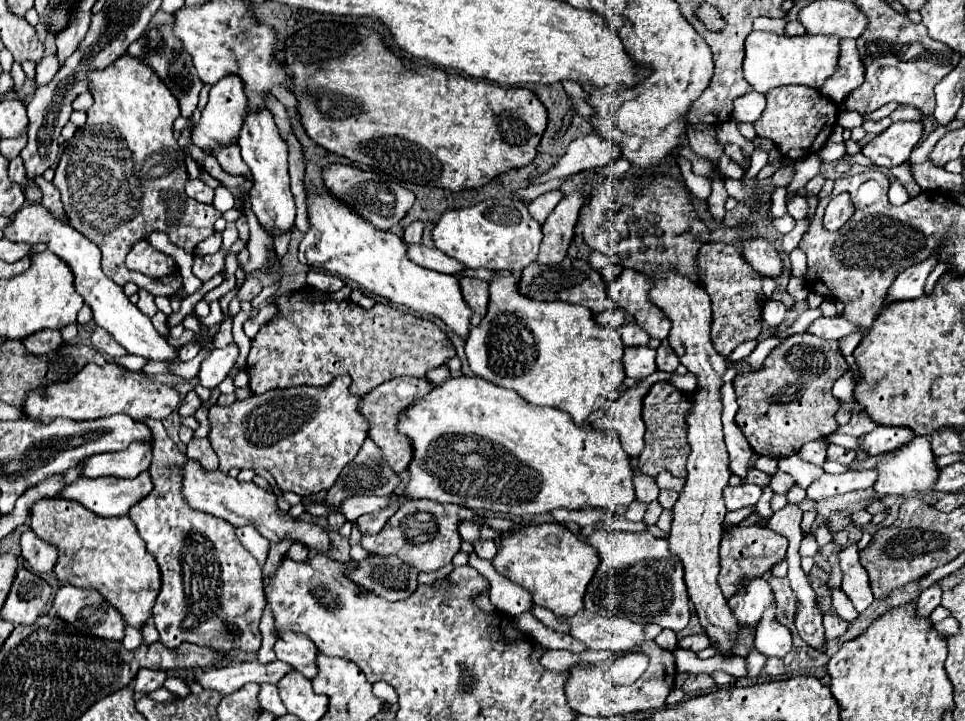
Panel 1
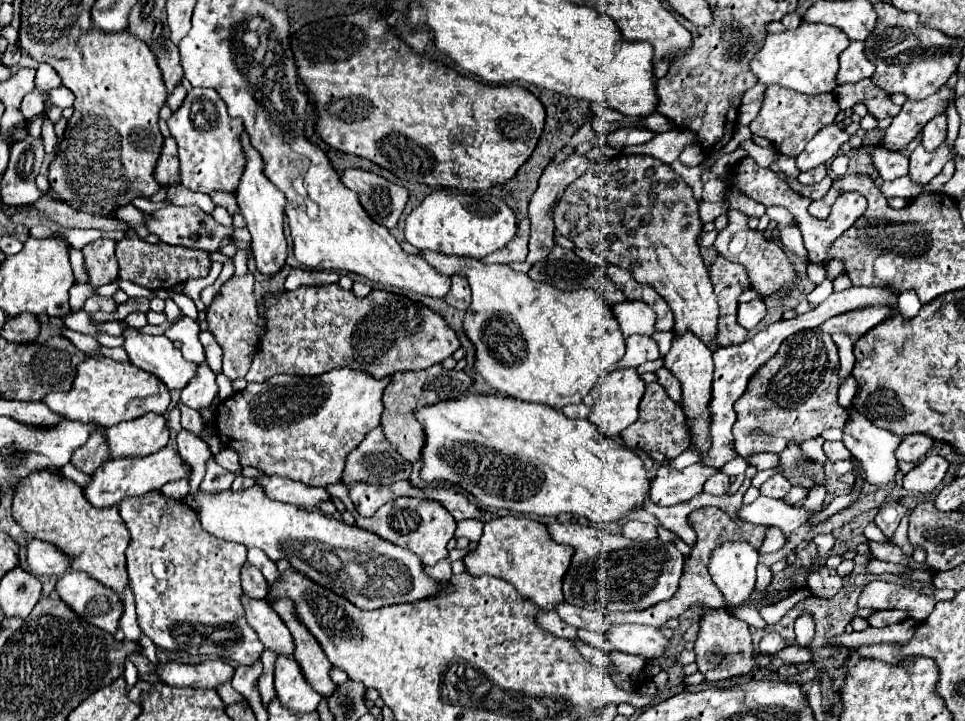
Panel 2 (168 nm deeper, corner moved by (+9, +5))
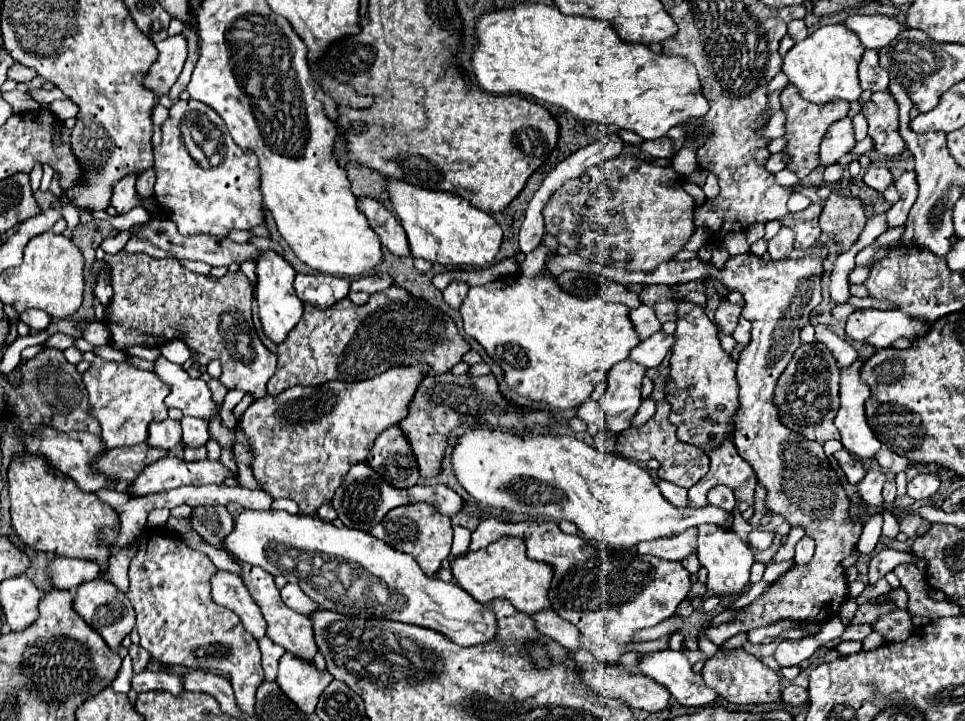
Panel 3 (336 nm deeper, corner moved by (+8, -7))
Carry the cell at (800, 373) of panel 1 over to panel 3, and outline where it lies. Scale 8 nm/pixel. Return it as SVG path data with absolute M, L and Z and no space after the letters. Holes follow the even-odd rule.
M815 342L815 344L803 344L797 348L797 354L789 362L785 374L781 376L781 382L777 382L777 408L781 414L781 422L789 426L791 430L803 434L809 440L825 444L831 438L839 438L839 430L835 428L833 420L839 406L839 366L831 352Z

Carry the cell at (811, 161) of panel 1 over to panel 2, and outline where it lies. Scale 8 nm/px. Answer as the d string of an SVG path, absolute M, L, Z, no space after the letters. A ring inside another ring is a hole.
M836 124L826 126L824 130L820 130L804 148L804 152L800 156L796 156L796 166L800 172L808 172L824 162L828 162L832 156L838 154L840 146L844 142L848 142L848 134L844 130L840 130Z

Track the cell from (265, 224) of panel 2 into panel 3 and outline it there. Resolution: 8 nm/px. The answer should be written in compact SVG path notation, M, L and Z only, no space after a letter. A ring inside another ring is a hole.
M267 250L259 262L257 262L257 286L255 286L255 300L257 300L257 308L259 308L259 320L261 320L261 328L263 334L273 340L275 344L285 342L287 334L297 326L297 322L303 316L303 302L297 298L295 288L293 288L293 278L295 278L295 270L293 266L279 254L275 254L273 250Z

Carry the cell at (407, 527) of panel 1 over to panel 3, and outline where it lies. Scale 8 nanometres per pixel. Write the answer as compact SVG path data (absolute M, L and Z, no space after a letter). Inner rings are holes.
M427 502L407 504L407 506L395 508L393 512L387 512L387 516L371 530L371 534L375 538L383 540L385 544L389 544L391 548L401 550L405 554L411 554L427 576L433 576L435 570L441 566L441 562L449 556L451 540L453 540L453 530L451 530L449 516L439 514Z

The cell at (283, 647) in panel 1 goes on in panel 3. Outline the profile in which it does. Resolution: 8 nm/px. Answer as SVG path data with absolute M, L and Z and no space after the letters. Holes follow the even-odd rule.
M217 570L217 574L211 578L211 596L217 604L231 608L241 618L245 630L251 632L257 640L265 636L265 620L261 618L259 606L253 602L237 574Z

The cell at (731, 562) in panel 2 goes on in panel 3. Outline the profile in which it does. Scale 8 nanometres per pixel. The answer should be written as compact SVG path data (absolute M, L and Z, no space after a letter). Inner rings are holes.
M701 524L699 526L699 546L697 546L697 558L701 566L707 568L707 590L715 596L731 596L731 594L743 594L743 588L749 584L749 570L753 566L753 552L735 532L725 530L715 524Z

